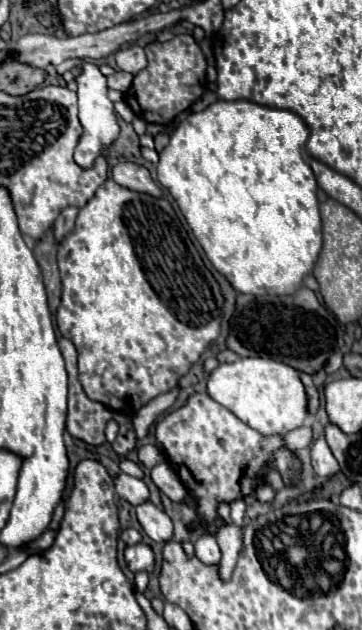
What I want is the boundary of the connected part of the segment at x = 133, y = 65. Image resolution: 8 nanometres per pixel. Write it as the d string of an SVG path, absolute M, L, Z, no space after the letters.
M130 45L126 49L116 51L116 63L122 71L136 75L138 71L142 71L148 65L148 59L140 45Z

